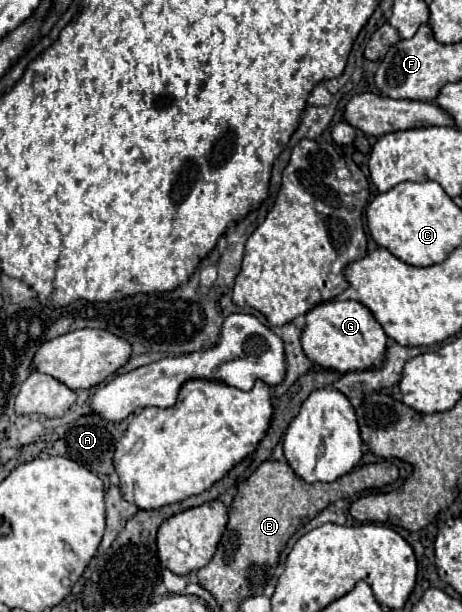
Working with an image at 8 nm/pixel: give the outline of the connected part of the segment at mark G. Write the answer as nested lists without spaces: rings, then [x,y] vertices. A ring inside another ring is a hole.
[[[331,300],[323,302],[307,312],[307,324],[303,328],[303,350],[309,360],[323,368],[337,372],[353,370],[377,370],[385,364],[387,354],[387,334],[383,326],[375,320],[373,312],[357,300]]]

